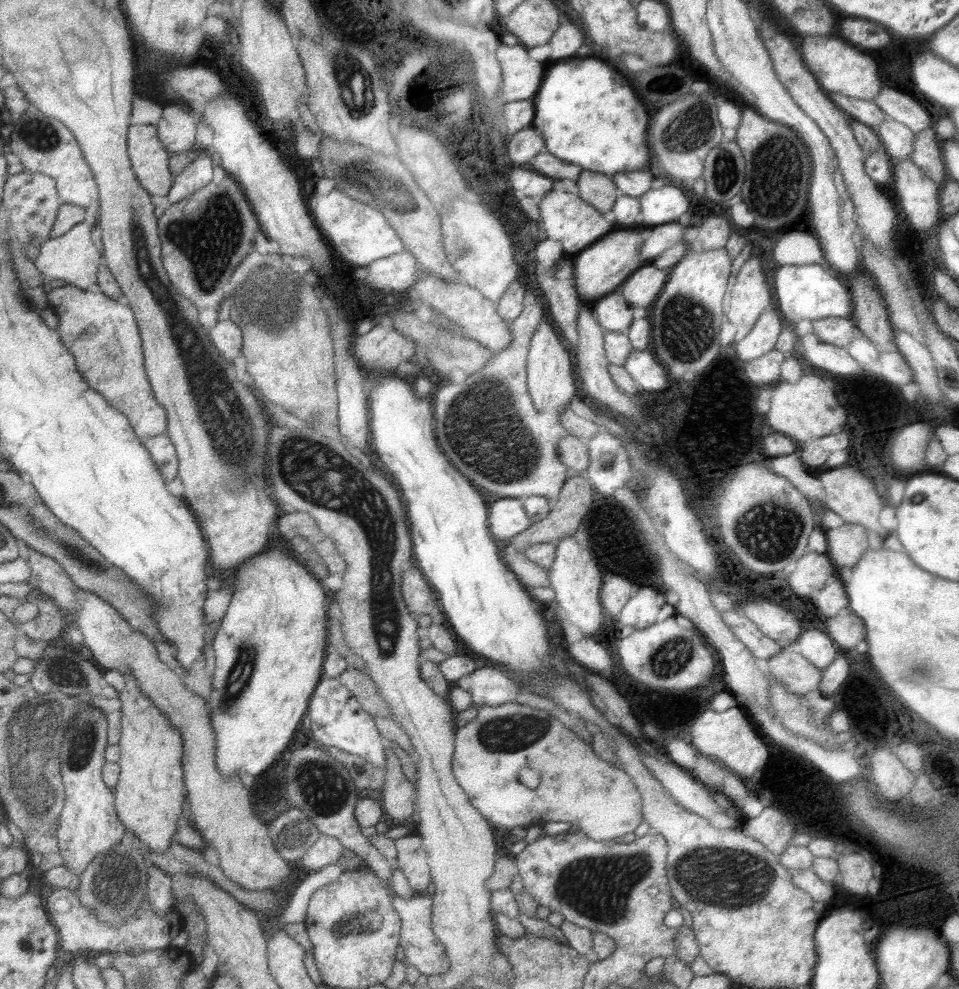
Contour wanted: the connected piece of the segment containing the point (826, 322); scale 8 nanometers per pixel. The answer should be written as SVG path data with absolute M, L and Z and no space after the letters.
M819 318L813 320L813 334L837 348L847 348L857 332L857 326L851 318Z

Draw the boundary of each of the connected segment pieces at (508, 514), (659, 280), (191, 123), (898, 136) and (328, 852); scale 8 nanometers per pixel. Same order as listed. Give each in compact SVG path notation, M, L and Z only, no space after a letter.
M499 498L493 504L487 504L487 522L493 540L503 546L515 534L523 534L531 526L521 500L517 498Z
M645 262L639 270L635 270L625 282L621 296L625 296L631 308L647 308L653 306L657 296L661 294L669 274L673 268L659 270L651 262Z
M187 104L167 106L161 110L161 120L157 124L157 136L161 146L169 154L185 152L191 148L197 148L195 142L195 126L197 126L199 114L191 112Z
M885 118L883 122L879 122L879 126L875 128L875 134L879 136L883 150L891 156L891 160L911 160L911 152L913 152L913 132L891 118Z
M319 836L319 840L315 840L315 844L311 844L307 848L305 856L301 858L301 864L303 864L303 868L309 868L311 872L317 872L325 866L337 864L343 858L341 852L343 852L343 848L341 848L337 838Z

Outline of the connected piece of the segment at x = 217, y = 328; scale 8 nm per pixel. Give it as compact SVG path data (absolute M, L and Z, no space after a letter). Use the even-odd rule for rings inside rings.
M219 320L215 326L207 328L207 334L211 338L211 344L217 348L217 352L227 360L233 360L243 348L241 328L233 320Z

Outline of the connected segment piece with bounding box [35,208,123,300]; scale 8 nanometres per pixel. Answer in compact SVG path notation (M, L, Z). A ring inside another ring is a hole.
M87 208L87 214L89 214L89 216L87 216L81 224L73 226L73 228L71 228L69 232L65 232L63 236L59 236L59 238L49 238L47 242L43 242L43 246L39 248L41 252L39 252L39 256L35 258L35 266L37 266L37 270L43 274L43 280L63 280L63 282L67 282L67 284L71 284L71 286L77 286L77 288L81 288L81 290L85 290L89 284L97 284L99 290L101 290L105 296L109 296L109 298L113 298L113 300L119 300L119 298L123 298L123 292L121 292L117 280L113 278L109 266L99 266L101 250L97 250L97 248L93 246L91 236L89 236L89 234L91 234L91 228L97 226L97 218L95 218L95 216L99 214L99 210Z

